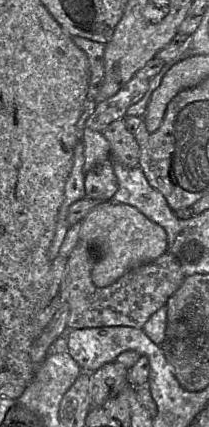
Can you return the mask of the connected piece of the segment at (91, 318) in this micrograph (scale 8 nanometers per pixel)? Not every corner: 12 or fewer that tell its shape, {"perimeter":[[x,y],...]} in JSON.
{"perimeter":[[96,250],[67,258],[69,329],[142,329],[185,278],[167,251],[99,288]]}

